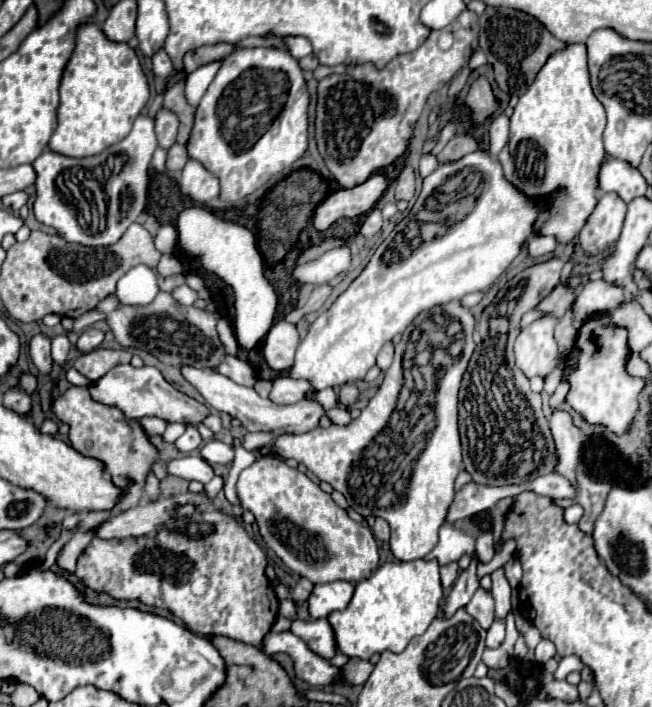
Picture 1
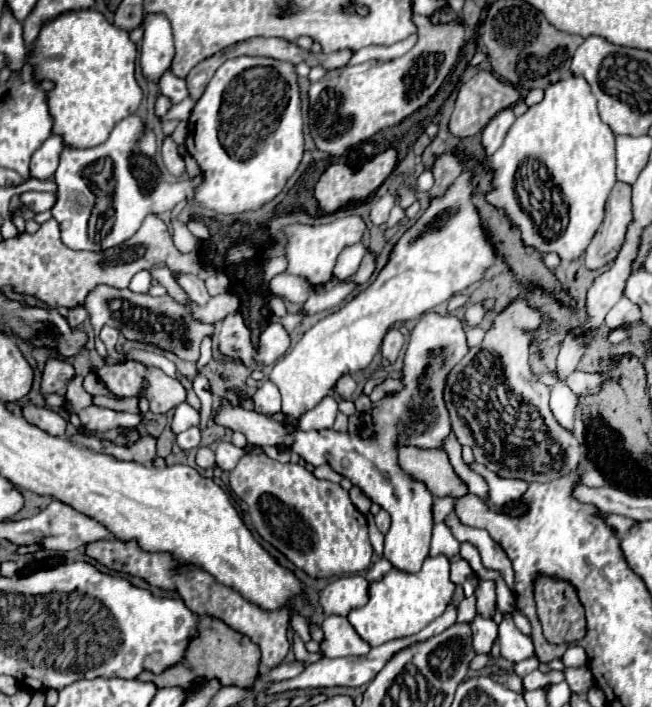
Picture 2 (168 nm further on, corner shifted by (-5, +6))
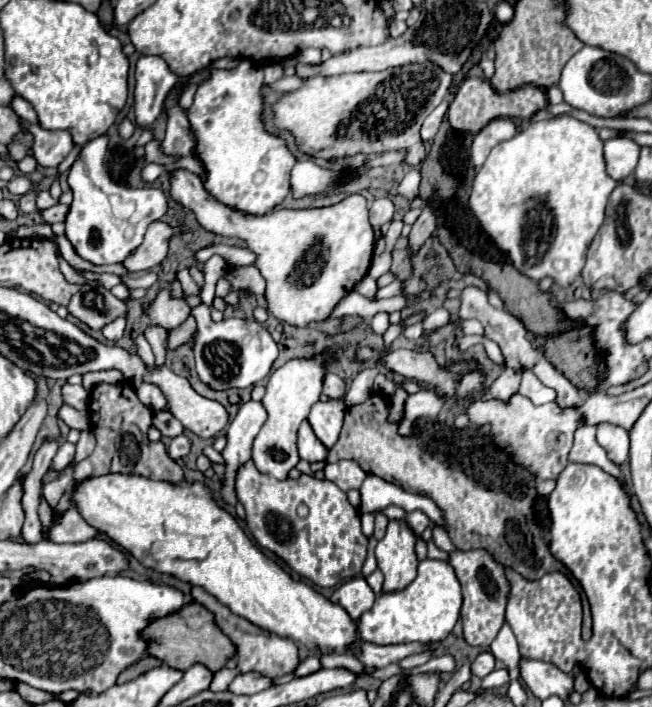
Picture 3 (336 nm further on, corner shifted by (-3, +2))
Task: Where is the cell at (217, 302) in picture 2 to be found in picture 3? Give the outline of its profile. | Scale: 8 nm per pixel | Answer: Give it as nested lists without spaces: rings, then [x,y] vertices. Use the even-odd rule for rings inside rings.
[[[160,290],[154,302],[150,304],[152,322],[170,332],[180,328],[188,316],[190,316],[190,306],[184,304],[184,298],[174,298],[170,290]]]

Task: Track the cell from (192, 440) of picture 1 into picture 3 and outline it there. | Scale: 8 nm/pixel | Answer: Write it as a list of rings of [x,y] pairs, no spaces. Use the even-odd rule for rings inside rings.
[[[180,434],[180,436],[172,438],[172,444],[170,444],[170,450],[168,450],[168,454],[170,454],[170,458],[172,458],[172,460],[180,460],[180,458],[188,456],[190,448],[192,448],[192,444],[190,444],[188,436]]]

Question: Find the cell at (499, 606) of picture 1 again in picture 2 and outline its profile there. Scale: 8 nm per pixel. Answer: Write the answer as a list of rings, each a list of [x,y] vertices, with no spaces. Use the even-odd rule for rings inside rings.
[[[506,614],[500,622],[500,654],[504,660],[508,662],[520,662],[526,658],[536,656],[534,652],[534,644],[530,640],[530,636],[524,636],[512,622],[512,616]]]

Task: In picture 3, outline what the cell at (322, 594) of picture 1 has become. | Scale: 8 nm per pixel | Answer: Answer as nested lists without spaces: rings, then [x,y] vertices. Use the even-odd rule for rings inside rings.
[[[358,576],[358,578],[350,578],[344,584],[340,584],[334,590],[334,594],[330,596],[330,600],[334,604],[342,606],[348,612],[348,616],[356,622],[362,612],[372,608],[374,600],[376,600],[376,594],[366,584],[366,580],[362,576]]]

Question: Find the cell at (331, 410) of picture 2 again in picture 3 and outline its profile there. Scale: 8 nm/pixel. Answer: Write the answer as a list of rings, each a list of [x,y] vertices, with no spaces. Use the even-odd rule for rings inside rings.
[[[326,400],[326,402],[314,404],[314,408],[308,416],[308,422],[310,422],[314,434],[318,436],[318,440],[326,448],[332,448],[334,442],[338,440],[344,412],[346,412],[344,400]]]

